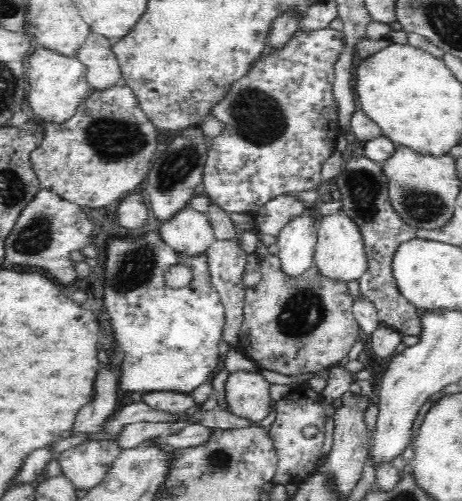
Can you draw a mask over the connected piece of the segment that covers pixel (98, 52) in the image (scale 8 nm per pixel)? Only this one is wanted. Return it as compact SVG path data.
M90 29L84 43L75 51L85 65L85 76L92 89L104 89L121 82L119 63L111 50L112 42L105 35Z

